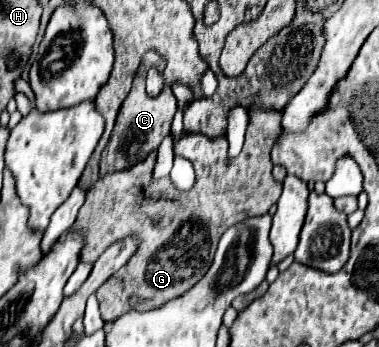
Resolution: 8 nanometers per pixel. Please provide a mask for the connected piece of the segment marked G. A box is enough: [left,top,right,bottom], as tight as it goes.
[71,108,281,322]

